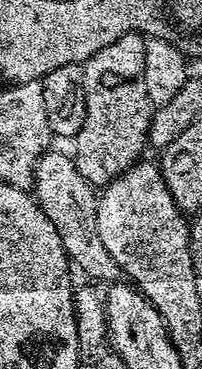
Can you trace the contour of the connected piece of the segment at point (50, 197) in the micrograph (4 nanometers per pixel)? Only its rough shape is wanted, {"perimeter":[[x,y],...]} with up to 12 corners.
{"perimeter":[[47,150],[32,195],[66,259],[94,280],[123,279],[96,226],[98,196],[73,155]]}

